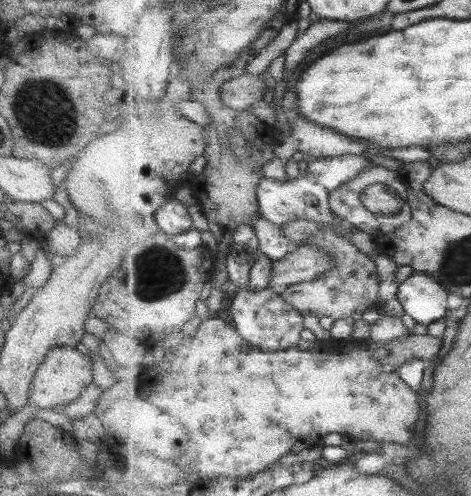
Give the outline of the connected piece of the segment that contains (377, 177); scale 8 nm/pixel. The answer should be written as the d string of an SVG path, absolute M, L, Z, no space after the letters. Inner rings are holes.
M376 163L374 166L367 166L361 174L358 174L356 178L343 184L340 188L334 188L331 192L329 201L333 213L336 213L344 220L350 221L350 223L352 223L356 228L372 237L380 236L380 234L390 234L390 232L394 232L396 228L402 227L405 222L408 222L413 218L412 203L410 202L410 194L403 173L378 166ZM378 183L391 186L394 190L397 190L400 193L403 200L403 207L399 215L376 215L363 205L361 200L363 190L368 188L370 185Z

